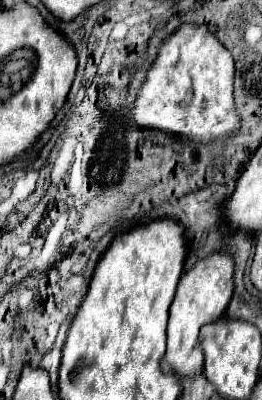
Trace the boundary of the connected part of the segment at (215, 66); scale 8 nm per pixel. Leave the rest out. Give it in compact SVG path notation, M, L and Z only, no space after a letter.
M183 24L161 42L155 62L137 92L131 118L137 128L181 134L197 142L223 142L239 130L233 106L233 58L207 26Z

